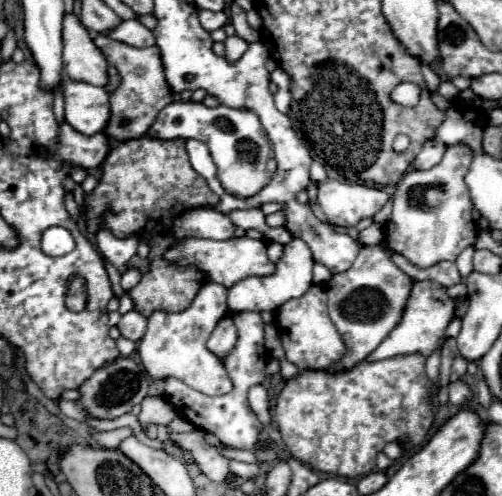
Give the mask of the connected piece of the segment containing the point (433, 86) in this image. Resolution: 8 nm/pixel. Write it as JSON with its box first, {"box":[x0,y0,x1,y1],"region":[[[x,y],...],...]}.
{"box":[421,62,441,90],"region":[[[421,62],[421,72],[423,72],[423,78],[425,78],[425,84],[427,84],[427,88],[429,88],[429,90],[437,90],[437,86],[439,86],[441,78],[439,78],[439,76],[433,72],[433,68],[431,68],[429,64]]]}

